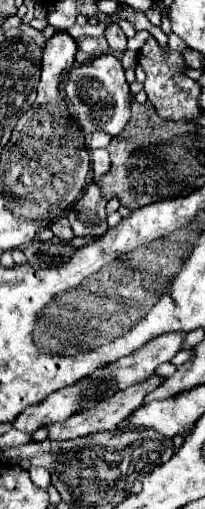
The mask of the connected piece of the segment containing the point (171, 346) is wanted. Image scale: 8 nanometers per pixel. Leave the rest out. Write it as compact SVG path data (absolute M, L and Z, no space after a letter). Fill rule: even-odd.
M162 334L162 338L152 338L146 346L140 346L134 354L120 358L104 368L98 368L90 380L116 380L118 390L148 378L160 364L170 362L182 348L186 334Z

